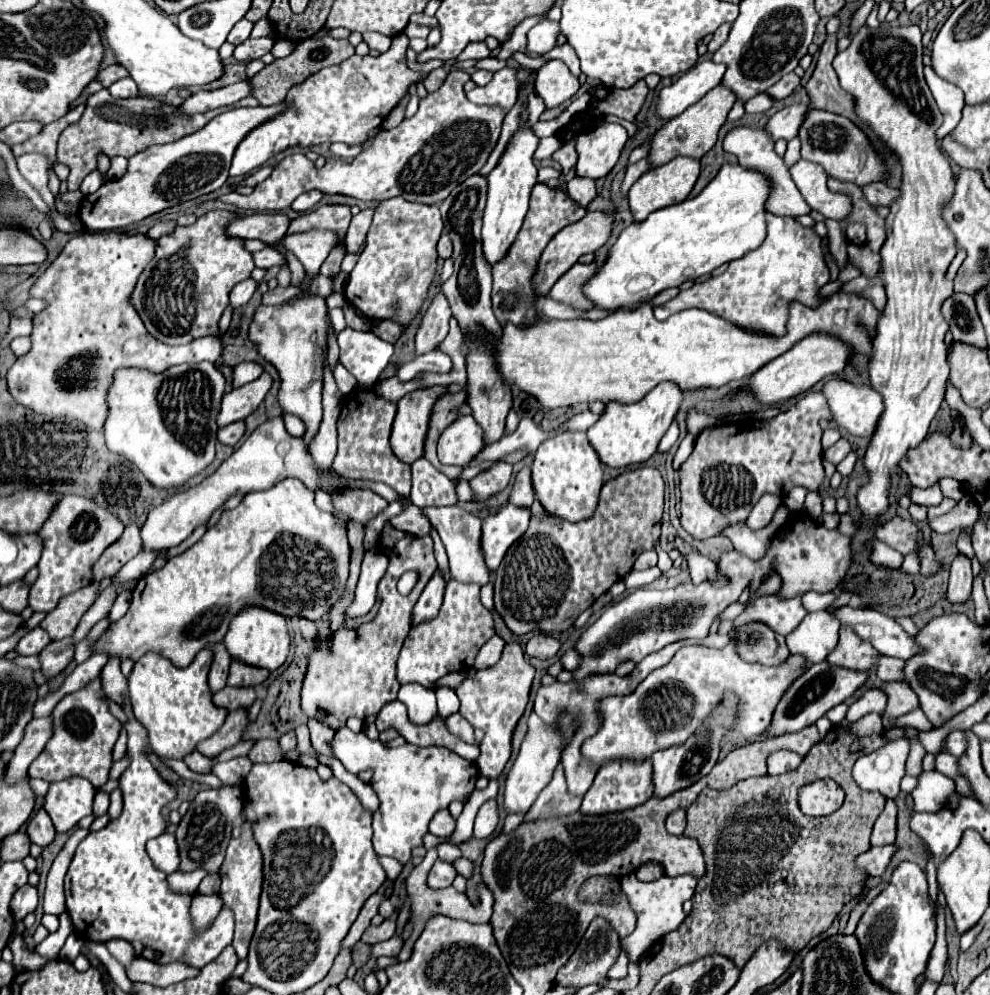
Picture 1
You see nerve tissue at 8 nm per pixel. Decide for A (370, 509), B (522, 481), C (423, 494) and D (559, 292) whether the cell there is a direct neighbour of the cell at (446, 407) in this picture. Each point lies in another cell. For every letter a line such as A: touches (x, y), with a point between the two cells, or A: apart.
A: apart
B: apart
C: touches (437, 468)
D: apart

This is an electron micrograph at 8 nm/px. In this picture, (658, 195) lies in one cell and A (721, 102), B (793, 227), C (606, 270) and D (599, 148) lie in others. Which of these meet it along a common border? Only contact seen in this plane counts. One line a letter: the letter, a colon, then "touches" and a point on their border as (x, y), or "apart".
A: touches (674, 158)
B: apart
C: touches (661, 208)
D: apart

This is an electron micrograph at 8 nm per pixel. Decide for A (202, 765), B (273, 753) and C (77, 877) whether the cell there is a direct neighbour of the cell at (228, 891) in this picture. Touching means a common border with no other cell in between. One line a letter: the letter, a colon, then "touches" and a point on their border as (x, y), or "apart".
A: apart
B: apart
C: touches (233, 921)

